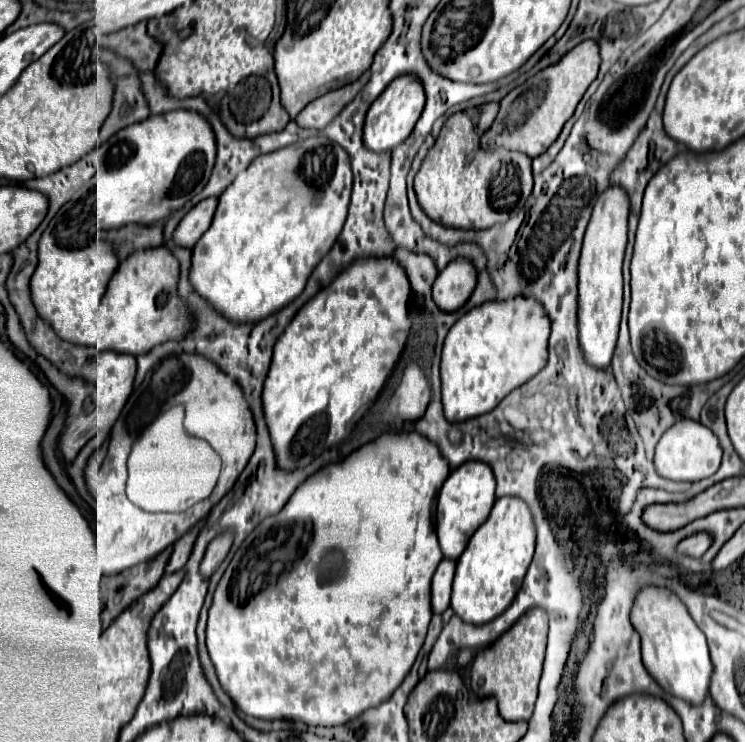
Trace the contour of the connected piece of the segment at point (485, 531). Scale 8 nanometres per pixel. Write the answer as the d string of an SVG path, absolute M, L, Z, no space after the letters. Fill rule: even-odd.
M498 498L488 520L474 532L466 550L458 558L452 608L468 624L486 624L500 616L522 586L524 574L532 562L536 528L528 504L520 498Z

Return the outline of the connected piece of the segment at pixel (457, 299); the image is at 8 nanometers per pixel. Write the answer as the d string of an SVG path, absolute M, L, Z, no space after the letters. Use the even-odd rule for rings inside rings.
M466 258L452 260L436 278L432 296L440 310L456 312L472 296L476 288L478 272L474 264Z

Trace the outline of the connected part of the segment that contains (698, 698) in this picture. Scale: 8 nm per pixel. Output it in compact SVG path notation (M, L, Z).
M640 588L634 598L630 622L642 638L642 662L650 676L672 696L684 698L688 704L702 704L710 686L712 662L706 636L696 626L680 598L668 588Z

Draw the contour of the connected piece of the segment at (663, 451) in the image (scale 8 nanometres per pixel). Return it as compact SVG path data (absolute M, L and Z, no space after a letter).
M680 420L670 430L666 430L656 446L656 456L654 456L658 474L662 478L676 480L676 482L682 482L682 480L698 482L698 480L710 478L720 468L720 462L722 462L722 448L718 438L710 428L694 420Z

